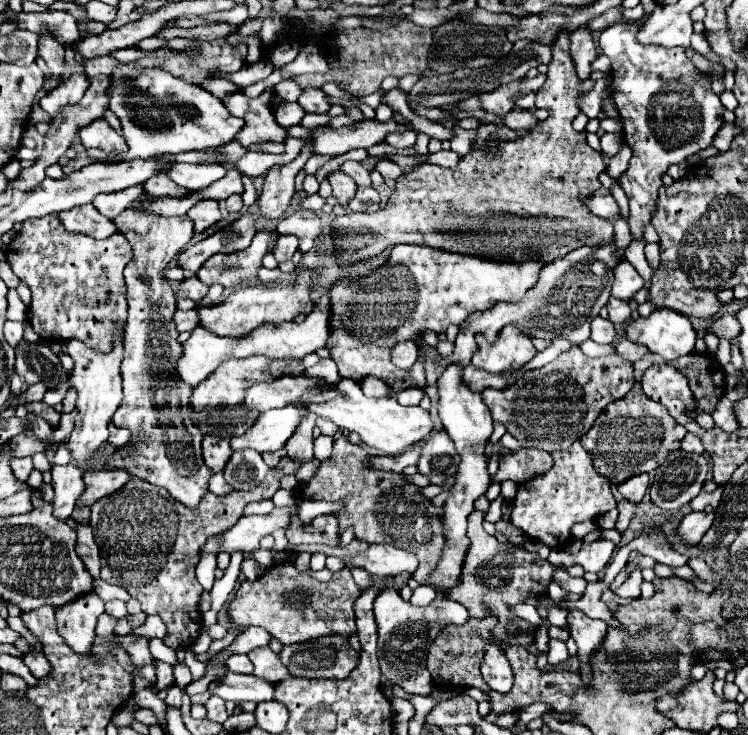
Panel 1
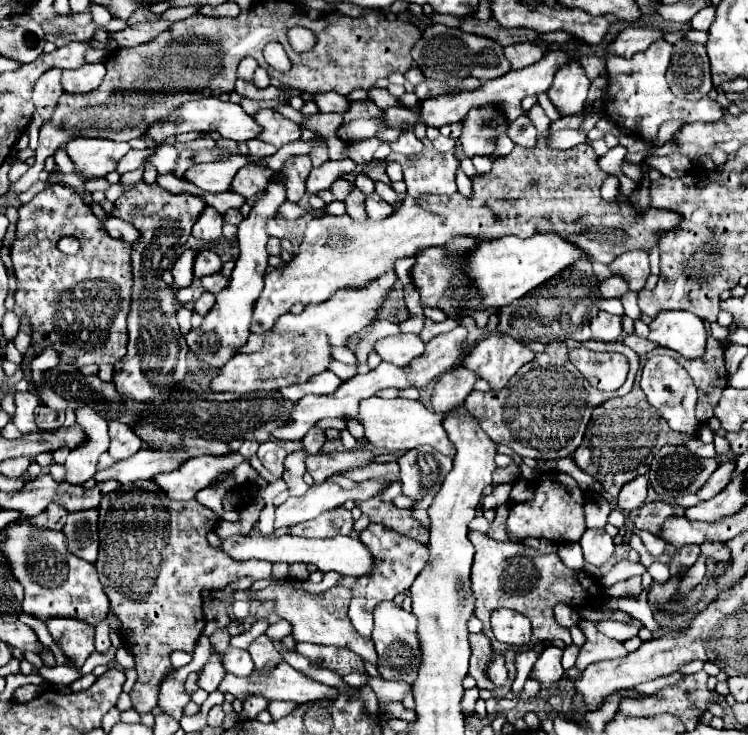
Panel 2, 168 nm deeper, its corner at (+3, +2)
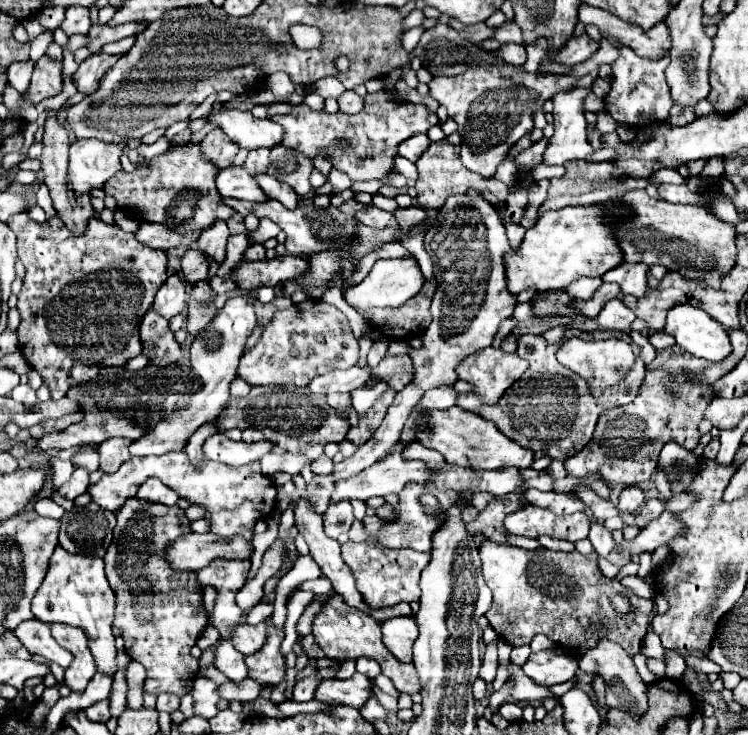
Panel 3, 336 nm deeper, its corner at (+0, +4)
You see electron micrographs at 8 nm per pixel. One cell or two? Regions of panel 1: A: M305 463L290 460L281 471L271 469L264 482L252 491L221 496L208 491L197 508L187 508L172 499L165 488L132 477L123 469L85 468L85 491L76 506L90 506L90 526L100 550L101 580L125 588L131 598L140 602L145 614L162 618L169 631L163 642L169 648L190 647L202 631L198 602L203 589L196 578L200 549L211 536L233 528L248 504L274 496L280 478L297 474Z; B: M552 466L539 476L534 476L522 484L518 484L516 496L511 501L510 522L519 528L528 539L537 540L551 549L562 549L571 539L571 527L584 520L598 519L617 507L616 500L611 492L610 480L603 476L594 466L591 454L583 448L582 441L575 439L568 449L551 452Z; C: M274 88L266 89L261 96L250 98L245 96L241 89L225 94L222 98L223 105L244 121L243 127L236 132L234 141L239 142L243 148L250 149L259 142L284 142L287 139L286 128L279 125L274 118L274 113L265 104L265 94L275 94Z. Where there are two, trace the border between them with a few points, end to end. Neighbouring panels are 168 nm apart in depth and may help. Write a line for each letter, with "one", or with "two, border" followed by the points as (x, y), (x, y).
A: two, border (132, 478), (118, 490), (99, 498), (90, 507)
B: one
C: one

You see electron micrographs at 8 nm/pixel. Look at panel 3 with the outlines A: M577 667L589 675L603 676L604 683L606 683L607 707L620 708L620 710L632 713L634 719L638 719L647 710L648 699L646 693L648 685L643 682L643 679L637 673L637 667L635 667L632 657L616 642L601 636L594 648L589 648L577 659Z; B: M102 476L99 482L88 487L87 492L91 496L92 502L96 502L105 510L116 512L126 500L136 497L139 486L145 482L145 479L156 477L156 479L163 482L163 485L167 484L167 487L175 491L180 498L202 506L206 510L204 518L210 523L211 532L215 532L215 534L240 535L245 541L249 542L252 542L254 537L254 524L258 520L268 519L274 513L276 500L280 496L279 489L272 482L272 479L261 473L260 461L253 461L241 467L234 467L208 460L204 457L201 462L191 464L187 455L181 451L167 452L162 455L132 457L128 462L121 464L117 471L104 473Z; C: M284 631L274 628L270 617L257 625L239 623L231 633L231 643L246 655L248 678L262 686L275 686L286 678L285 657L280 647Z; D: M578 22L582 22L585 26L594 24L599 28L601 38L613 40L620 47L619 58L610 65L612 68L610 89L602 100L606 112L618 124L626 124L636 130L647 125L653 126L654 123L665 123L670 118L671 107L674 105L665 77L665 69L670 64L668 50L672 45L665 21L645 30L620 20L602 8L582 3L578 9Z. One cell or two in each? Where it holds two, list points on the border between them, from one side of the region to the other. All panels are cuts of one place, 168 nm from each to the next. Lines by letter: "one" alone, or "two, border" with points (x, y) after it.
A: one
B: one
C: two, border (264, 621), (266, 626), (266, 640), (264, 644), (257, 651), (246, 655)
D: two, border (619, 45), (623, 44), (630, 47), (644, 58), (658, 58), (665, 52), (667, 53)

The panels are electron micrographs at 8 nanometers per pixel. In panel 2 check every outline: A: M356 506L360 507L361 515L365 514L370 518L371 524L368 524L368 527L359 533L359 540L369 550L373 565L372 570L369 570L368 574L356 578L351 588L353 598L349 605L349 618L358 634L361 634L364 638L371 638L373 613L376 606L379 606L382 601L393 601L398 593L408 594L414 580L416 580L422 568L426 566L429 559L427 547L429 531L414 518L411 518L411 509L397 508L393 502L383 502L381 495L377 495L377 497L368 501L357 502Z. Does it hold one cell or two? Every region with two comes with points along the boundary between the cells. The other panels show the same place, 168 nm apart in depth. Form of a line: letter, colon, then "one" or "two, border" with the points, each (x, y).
A: two, border (371, 523), (383, 523), (395, 531), (404, 533), (426, 545)

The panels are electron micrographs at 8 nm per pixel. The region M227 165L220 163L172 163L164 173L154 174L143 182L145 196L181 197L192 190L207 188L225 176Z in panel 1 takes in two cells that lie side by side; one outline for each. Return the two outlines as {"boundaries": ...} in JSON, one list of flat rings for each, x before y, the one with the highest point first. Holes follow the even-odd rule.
{"boundaries":[[[172,163,171,167,164,170,166,176,171,178,175,184,187,190,200,190,207,188,225,176,227,165,220,163]],[[165,173,154,174,152,178,148,178,143,182,142,188,145,196,150,197,160,197,163,195,181,197,184,193,190,191,187,188,183,189,181,186,175,184]]]}

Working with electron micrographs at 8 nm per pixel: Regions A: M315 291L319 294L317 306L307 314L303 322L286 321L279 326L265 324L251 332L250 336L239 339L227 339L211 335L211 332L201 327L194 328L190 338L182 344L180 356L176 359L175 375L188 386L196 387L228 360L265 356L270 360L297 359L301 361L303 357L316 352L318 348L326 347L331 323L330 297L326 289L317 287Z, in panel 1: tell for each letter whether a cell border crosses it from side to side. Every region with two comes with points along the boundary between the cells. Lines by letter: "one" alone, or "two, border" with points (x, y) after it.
A: one

